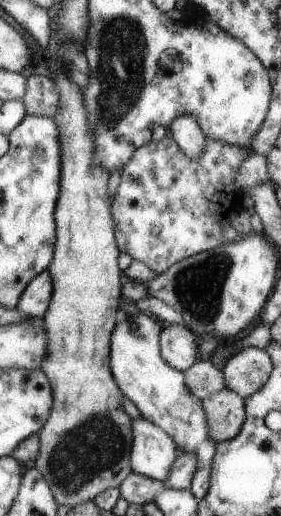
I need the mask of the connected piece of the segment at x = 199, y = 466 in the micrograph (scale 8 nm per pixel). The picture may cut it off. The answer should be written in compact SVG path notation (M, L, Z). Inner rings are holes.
M137 312L137 316L129 320L118 321L110 336L110 371L119 390L133 403L140 416L164 430L176 445L184 447L185 453L195 456L195 472L188 489L201 500L207 494L216 443L207 434L207 418L201 400L187 389L183 372L171 368L161 358L159 333L157 322L144 313Z

